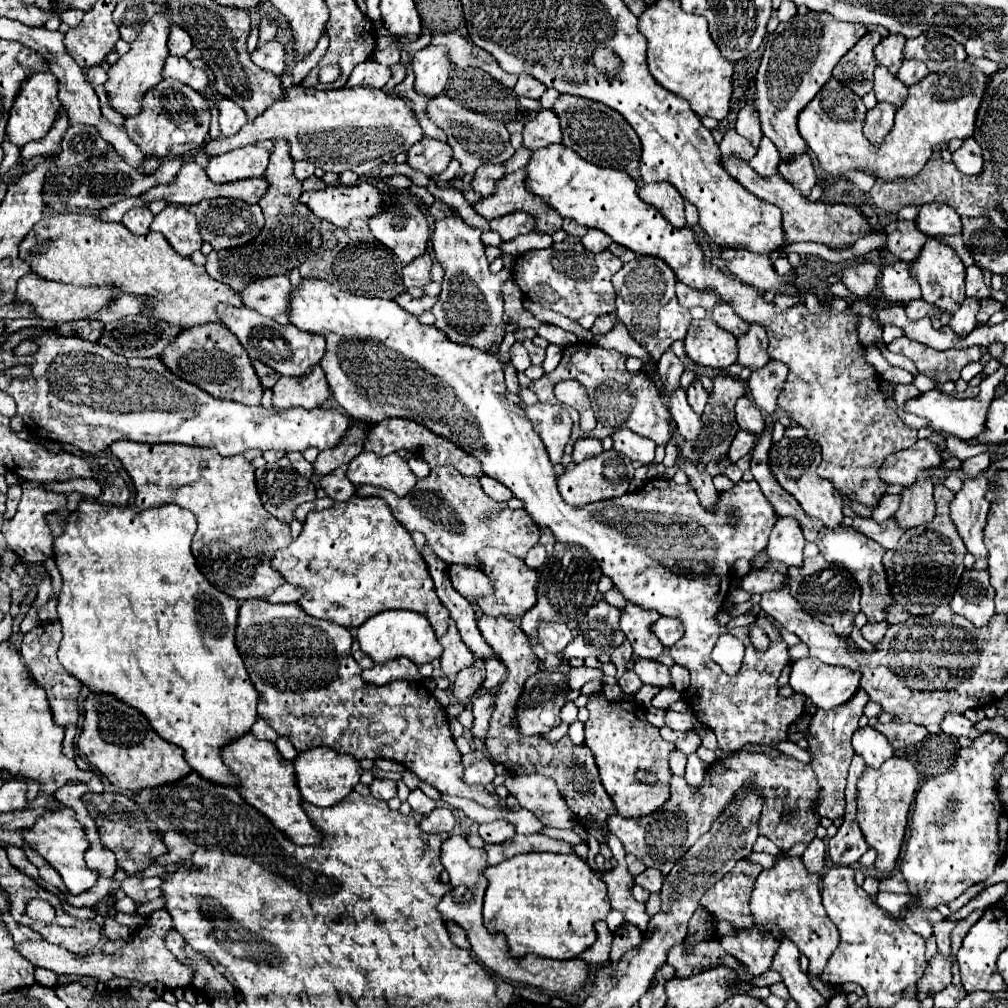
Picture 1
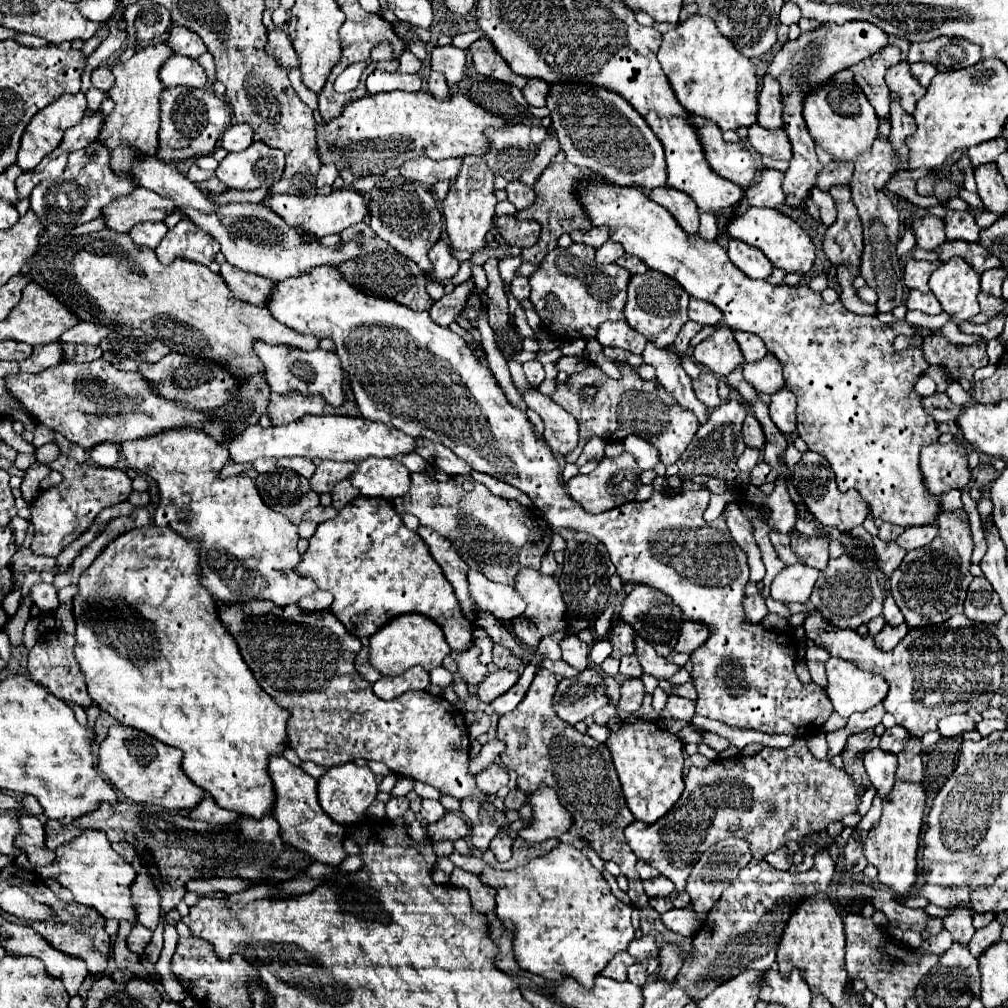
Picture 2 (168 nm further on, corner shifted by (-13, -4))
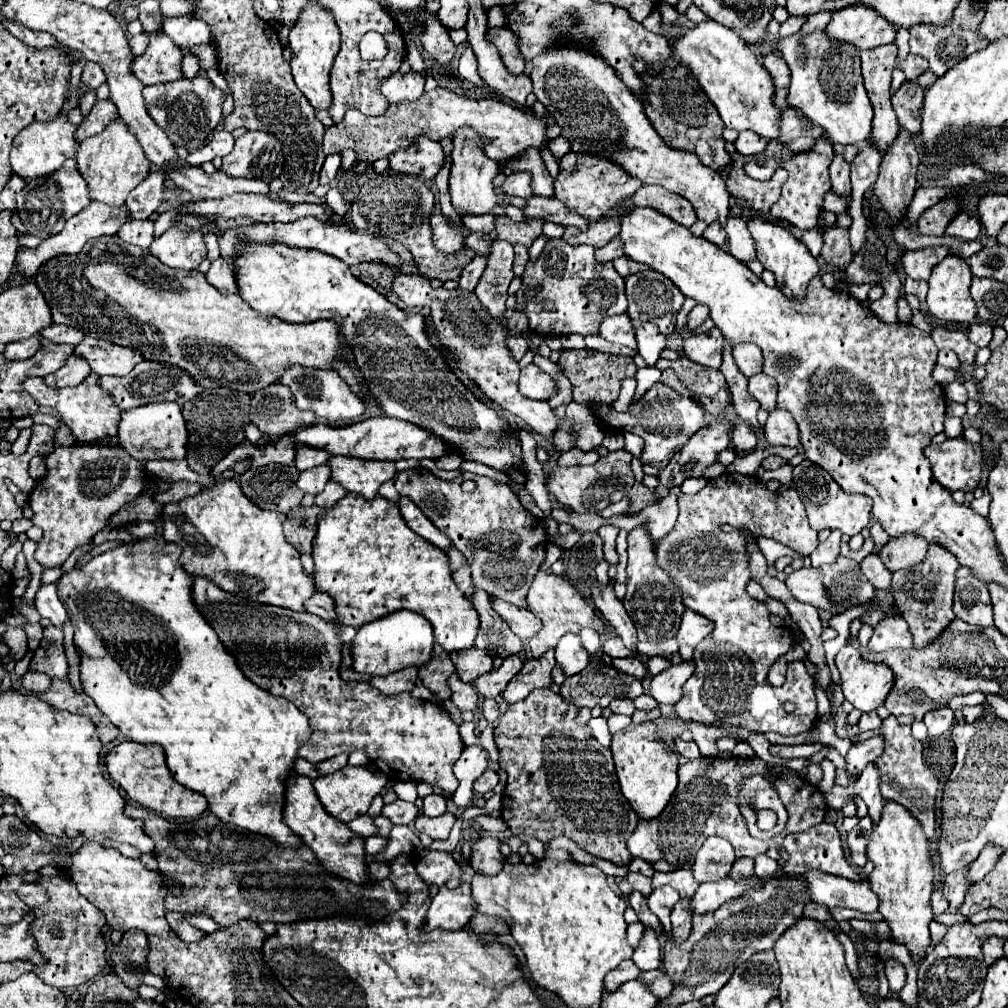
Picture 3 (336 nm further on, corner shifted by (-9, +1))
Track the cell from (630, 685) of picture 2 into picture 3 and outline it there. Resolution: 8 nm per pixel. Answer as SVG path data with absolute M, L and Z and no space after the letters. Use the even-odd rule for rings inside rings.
M613 699L609 707L613 713L621 713L621 715L633 715L635 711L635 705L631 699Z

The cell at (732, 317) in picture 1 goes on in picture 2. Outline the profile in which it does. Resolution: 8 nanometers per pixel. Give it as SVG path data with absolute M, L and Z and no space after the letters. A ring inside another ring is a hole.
M735 332L735 340L737 340L739 348L741 348L741 354L743 354L745 362L757 362L757 360L765 358L767 348L765 348L765 344L761 342L761 338L757 338L755 334Z

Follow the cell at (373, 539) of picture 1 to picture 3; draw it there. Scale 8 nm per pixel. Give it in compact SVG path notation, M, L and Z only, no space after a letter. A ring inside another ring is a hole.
M347 493L337 505L327 509L317 521L317 535L313 539L313 579L319 591L325 591L335 601L337 619L349 627L363 627L375 619L381 619L393 611L409 609L421 613L429 619L435 631L435 643L445 651L461 651L475 645L475 635L479 629L479 615L475 607L465 599L463 591L455 585L447 555L413 533L403 521L399 507L383 497L365 499L357 493Z

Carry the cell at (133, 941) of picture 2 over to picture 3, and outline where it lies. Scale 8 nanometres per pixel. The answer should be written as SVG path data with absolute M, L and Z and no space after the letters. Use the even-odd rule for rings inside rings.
M129 929L123 933L123 939L113 947L111 965L125 985L131 989L141 985L141 971L147 967L149 945L147 937L139 929Z

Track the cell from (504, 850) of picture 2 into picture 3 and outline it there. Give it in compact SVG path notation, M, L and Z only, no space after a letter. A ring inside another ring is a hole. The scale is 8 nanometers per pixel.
M483 835L479 841L473 843L473 855L471 855L471 865L477 873L485 875L495 875L503 869L505 857L499 851L501 841L489 835Z

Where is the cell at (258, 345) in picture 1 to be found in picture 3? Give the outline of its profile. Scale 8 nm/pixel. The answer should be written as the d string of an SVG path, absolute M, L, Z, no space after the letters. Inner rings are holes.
M291 365L281 375L281 383L287 385L293 391L297 407L315 411L321 423L327 423L327 425L347 425L347 423L357 421L359 415L365 411L365 405L357 397L357 393L353 393L353 389L333 369L313 369L313 367Z

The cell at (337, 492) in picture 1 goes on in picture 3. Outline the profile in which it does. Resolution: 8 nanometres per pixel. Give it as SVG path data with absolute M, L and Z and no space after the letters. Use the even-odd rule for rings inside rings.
M329 481L325 485L325 489L315 497L315 505L323 507L323 509L329 509L331 505L335 505L341 497L345 497L345 487L341 487L337 481Z

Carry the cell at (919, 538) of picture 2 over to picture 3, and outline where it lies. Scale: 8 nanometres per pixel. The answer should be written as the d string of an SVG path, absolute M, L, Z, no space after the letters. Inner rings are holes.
M915 533L891 537L881 549L881 559L885 561L885 567L891 571L913 567L923 561L927 545L929 543Z

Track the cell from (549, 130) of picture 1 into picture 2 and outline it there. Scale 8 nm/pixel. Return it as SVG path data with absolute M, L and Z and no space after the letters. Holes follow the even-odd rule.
M551 134L551 138L547 138L547 140L539 146L539 152L537 152L537 156L533 158L531 166L523 172L521 182L525 182L525 186L533 186L533 184L537 182L537 178L543 174L543 170L553 162L553 158L555 158L555 154L557 154L559 150L561 150L561 148L559 148L559 142L557 142L555 134Z

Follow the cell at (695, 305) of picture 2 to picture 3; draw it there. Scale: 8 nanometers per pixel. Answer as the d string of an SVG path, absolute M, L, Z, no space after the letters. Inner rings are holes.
M695 305L689 315L687 315L687 329L693 331L695 327L699 327L705 319L709 317L709 309L705 305Z

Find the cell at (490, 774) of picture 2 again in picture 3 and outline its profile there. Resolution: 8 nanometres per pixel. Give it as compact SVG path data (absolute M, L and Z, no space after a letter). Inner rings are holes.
M485 771L485 773L475 781L475 787L473 787L473 789L475 789L475 793L485 795L487 791L493 791L497 783L499 783L497 771Z

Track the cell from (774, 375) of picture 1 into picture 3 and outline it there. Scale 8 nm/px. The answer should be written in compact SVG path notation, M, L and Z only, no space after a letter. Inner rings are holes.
M775 407L765 423L765 437L771 445L799 445L799 429L787 409Z

